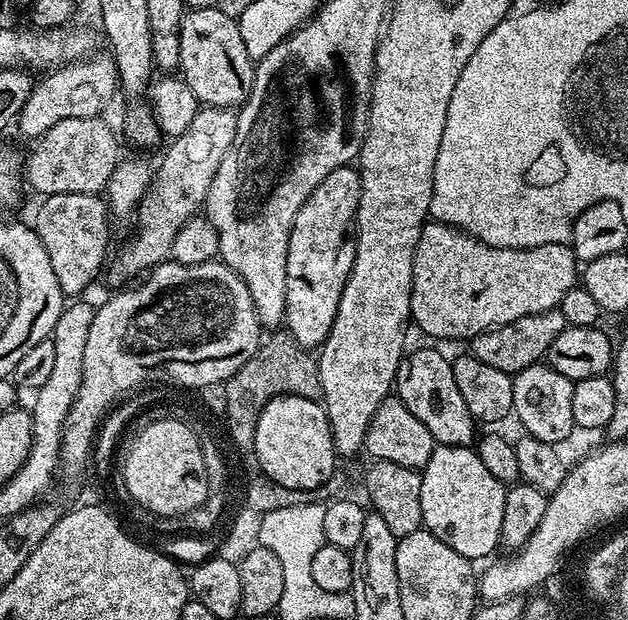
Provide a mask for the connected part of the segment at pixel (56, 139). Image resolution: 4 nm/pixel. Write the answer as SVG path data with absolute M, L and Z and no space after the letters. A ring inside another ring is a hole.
M102 116L82 117L81 119L61 119L61 123L53 123L49 131L34 142L35 150L29 153L29 185L43 197L53 195L89 195L102 194L109 183L109 175L119 166L121 152L119 153L120 138L103 122Z

